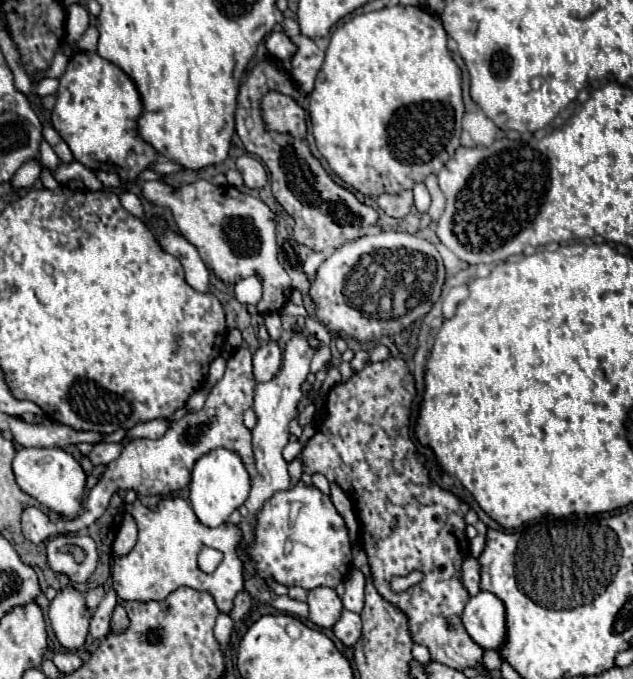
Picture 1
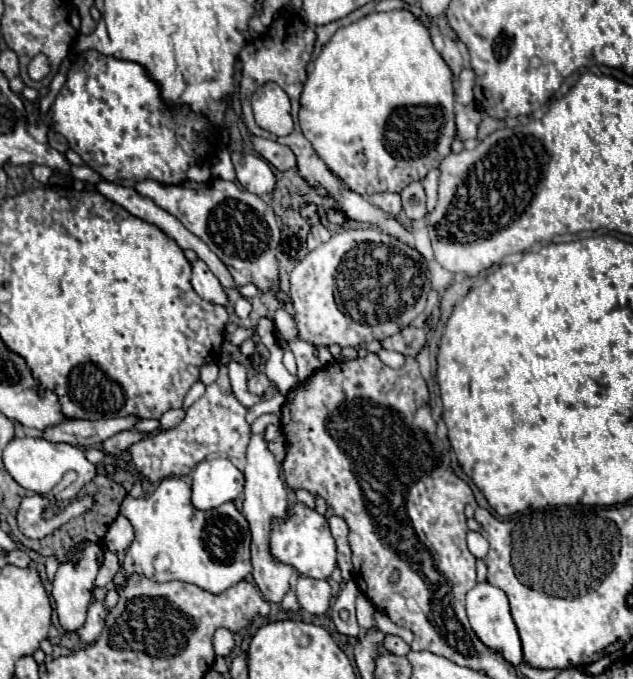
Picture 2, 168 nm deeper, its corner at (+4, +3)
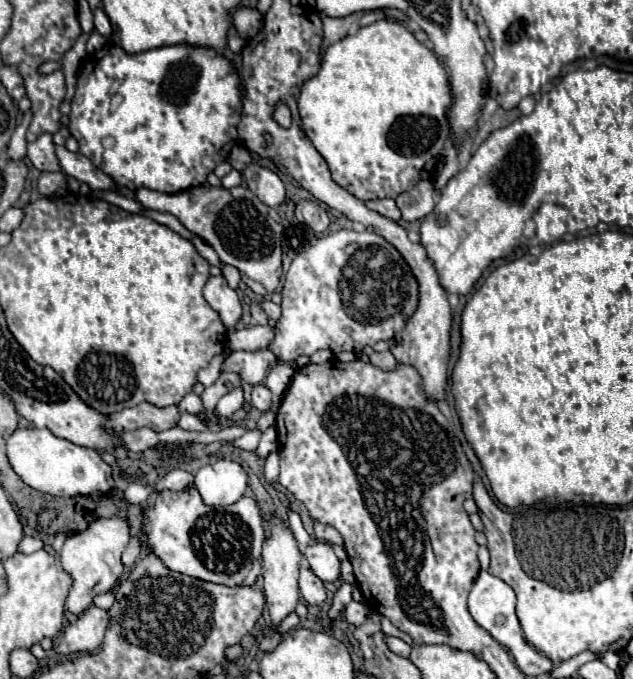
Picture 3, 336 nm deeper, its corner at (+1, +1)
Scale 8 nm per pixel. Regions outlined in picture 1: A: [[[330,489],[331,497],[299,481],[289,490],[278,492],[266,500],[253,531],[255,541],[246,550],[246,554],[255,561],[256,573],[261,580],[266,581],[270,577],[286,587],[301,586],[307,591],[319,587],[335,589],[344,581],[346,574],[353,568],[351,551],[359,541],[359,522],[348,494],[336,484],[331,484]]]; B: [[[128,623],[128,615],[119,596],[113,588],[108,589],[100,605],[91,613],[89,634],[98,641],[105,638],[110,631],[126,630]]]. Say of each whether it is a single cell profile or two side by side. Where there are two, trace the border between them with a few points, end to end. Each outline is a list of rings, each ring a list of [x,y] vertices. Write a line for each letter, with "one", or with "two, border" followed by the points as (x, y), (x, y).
A: two, border (331, 497), (333, 506), (345, 523), (347, 536), (353, 546)
B: two, border (119, 601), (113, 608), (110, 618), (111, 630)

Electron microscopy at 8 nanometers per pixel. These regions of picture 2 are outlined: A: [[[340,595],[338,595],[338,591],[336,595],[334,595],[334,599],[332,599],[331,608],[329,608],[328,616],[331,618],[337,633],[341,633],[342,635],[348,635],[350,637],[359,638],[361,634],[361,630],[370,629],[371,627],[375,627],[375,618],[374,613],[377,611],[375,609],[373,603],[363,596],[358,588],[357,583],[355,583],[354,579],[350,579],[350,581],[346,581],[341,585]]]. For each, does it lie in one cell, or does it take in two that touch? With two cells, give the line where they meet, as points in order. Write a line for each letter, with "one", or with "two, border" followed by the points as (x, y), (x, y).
A: two, border (361, 595), (354, 601), (354, 614), (356, 622), (361, 629)

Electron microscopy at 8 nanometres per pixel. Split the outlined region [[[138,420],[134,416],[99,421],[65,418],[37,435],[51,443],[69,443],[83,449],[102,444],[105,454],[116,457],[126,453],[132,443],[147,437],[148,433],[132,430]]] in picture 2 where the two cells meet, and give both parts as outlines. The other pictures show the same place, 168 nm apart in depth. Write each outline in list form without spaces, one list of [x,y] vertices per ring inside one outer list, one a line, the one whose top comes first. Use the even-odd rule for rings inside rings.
[[[134,416],[99,421],[65,418],[37,435],[51,443],[69,443],[83,449],[94,448],[120,431],[132,430],[138,420]]]
[[[133,430],[120,431],[116,435],[109,437],[102,444],[102,449],[105,454],[119,456],[127,452],[127,449],[132,445],[147,437],[148,433],[141,433]]]

